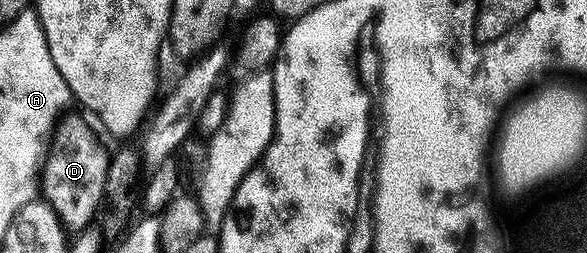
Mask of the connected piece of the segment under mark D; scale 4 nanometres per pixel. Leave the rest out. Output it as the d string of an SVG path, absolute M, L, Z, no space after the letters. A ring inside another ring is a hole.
M84 115L68 116L55 130L39 186L43 199L57 212L66 229L84 230L94 223L102 207L110 153L105 152L100 138L93 133L94 125L89 125Z

